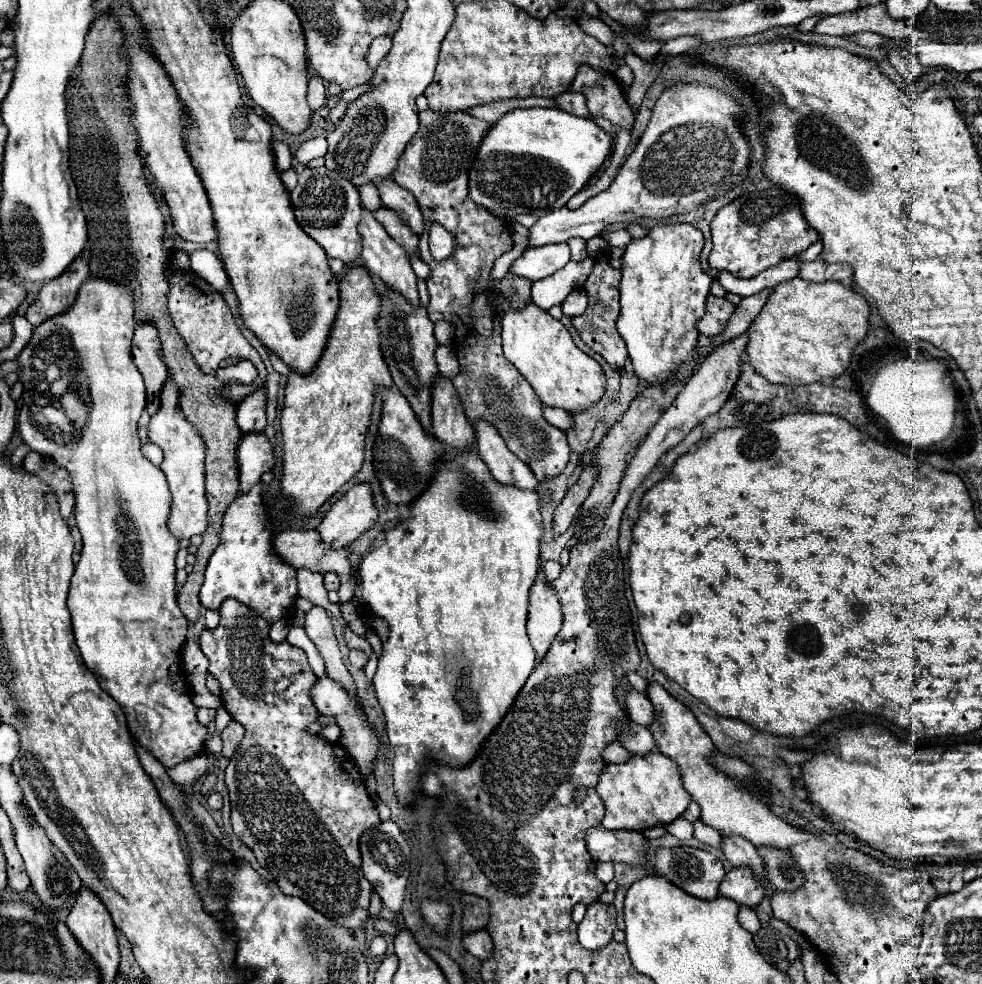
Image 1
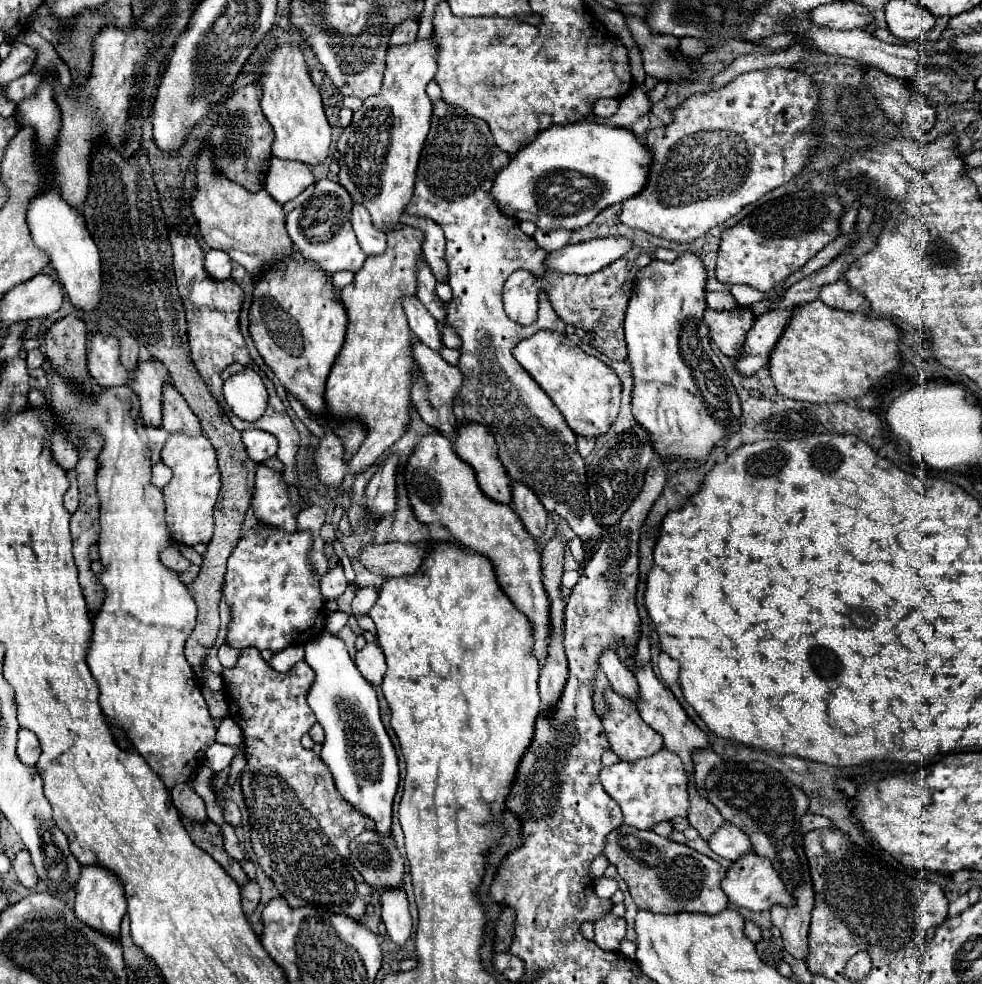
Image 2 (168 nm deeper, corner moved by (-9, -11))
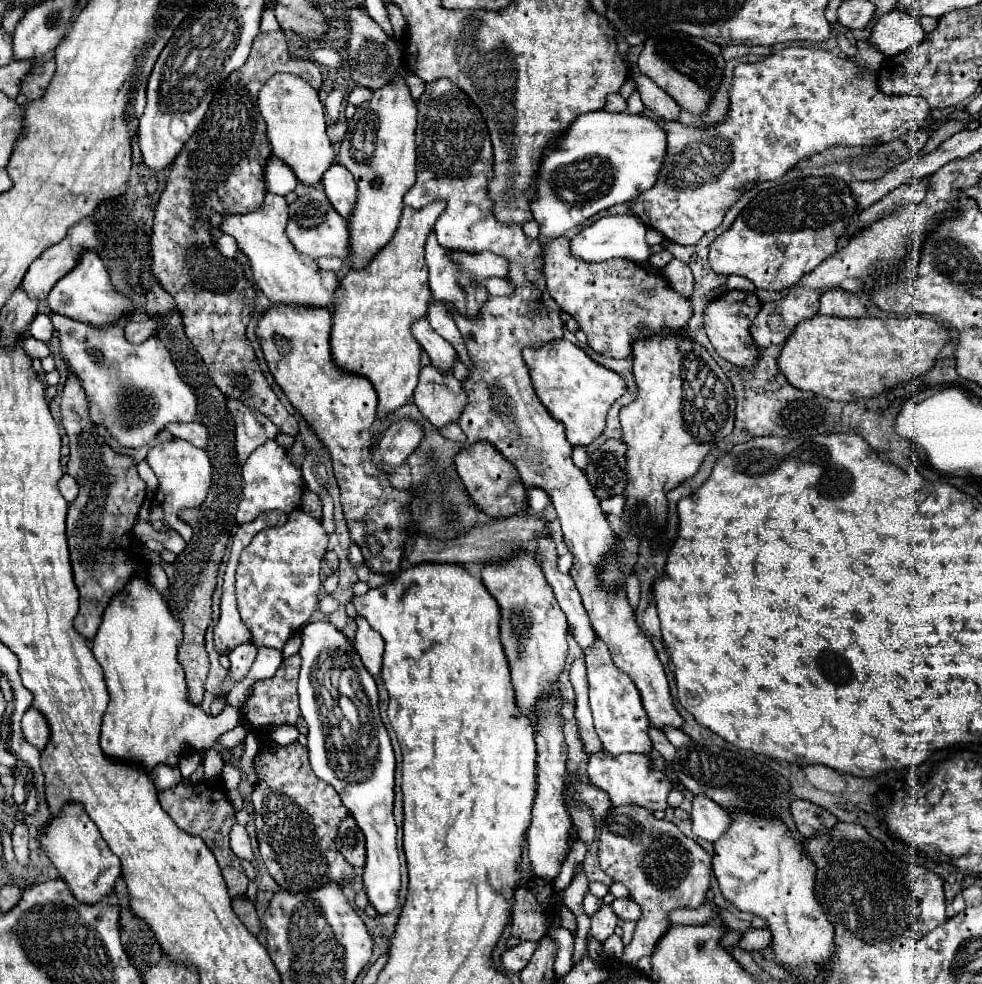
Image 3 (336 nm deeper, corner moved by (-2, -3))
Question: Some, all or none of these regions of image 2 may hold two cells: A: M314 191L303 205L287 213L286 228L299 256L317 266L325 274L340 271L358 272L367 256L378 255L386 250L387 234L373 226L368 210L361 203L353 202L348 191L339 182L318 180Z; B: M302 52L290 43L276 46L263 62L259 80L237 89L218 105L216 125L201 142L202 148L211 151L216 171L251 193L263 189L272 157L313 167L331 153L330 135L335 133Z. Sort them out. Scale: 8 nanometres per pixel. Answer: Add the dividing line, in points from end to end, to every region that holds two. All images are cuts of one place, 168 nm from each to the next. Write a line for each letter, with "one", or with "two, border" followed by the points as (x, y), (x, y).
A: two, border (353, 202), (351, 204), (349, 221), (359, 247), (367, 255)
B: two, border (257, 82), (262, 91), (260, 109), (274, 135), (270, 145), (273, 156)

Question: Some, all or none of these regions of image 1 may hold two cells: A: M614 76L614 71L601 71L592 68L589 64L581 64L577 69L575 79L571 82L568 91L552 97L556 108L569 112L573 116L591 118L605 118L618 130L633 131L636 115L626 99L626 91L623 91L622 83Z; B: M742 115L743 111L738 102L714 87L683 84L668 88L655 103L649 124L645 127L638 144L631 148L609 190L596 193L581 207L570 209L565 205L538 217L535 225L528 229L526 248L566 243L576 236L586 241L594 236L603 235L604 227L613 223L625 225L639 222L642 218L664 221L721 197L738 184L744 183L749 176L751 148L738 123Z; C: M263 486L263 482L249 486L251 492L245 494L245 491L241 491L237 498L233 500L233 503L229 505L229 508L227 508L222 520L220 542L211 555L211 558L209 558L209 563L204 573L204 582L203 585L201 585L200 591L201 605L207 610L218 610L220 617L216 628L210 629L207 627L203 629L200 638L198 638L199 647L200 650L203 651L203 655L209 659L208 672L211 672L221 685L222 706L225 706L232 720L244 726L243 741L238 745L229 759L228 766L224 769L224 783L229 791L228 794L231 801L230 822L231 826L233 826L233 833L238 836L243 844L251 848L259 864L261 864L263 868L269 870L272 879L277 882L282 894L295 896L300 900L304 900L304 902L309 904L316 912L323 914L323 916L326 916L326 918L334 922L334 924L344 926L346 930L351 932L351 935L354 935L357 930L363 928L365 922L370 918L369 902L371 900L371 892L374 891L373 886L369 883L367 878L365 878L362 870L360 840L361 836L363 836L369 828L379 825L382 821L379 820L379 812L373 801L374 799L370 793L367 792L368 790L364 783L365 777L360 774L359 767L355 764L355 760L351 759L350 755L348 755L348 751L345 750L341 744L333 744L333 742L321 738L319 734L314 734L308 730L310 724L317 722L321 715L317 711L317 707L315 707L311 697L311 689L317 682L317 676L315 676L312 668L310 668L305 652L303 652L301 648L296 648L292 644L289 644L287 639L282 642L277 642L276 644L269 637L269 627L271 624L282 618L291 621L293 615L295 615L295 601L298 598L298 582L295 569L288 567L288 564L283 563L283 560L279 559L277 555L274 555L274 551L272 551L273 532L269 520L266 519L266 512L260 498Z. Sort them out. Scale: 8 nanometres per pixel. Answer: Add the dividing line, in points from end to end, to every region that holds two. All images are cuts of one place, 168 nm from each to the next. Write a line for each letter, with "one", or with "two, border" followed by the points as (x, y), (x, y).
A: two, border (568, 91), (577, 91), (584, 97), (586, 108), (590, 114)
B: one
C: two, border (218, 609), (228, 597), (233, 596), (254, 609), (270, 624)

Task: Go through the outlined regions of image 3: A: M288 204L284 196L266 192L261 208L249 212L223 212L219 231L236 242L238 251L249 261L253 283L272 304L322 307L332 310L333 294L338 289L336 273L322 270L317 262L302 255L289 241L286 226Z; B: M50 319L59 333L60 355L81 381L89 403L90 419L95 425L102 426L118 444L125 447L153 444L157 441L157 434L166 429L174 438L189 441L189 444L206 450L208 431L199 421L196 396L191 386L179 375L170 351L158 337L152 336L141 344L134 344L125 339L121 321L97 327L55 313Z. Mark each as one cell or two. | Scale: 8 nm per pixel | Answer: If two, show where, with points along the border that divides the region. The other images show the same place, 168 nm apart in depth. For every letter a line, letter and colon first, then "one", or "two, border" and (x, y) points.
A: one
B: two, border (198, 421), (174, 421), (166, 428)

